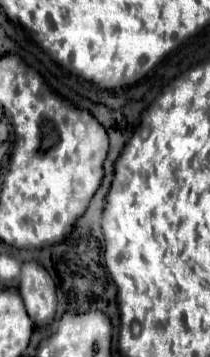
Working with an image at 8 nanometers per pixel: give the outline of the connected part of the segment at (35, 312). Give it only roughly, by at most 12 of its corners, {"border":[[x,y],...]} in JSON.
{"border":[[39,262],[21,264],[19,294],[31,320],[55,318],[57,290]]}

